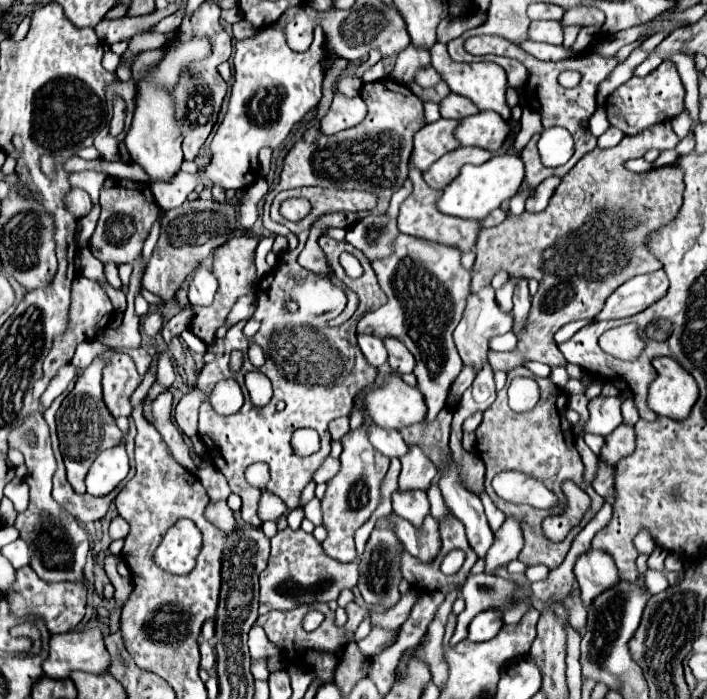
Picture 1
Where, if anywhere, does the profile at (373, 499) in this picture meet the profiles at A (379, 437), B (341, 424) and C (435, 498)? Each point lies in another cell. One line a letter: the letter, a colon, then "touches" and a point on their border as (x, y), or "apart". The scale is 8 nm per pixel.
A: touches (374, 446)
B: touches (345, 434)
C: apart

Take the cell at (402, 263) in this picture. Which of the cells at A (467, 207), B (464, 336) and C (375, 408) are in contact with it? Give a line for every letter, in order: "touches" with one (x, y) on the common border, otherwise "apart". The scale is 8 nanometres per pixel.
A: apart
B: touches (455, 329)
C: touches (424, 401)

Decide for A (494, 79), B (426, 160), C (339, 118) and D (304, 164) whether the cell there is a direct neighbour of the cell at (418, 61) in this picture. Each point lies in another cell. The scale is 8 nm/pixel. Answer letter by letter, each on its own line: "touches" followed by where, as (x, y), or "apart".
A: touches (430, 56)
B: apart
C: apart
D: touches (398, 81)

